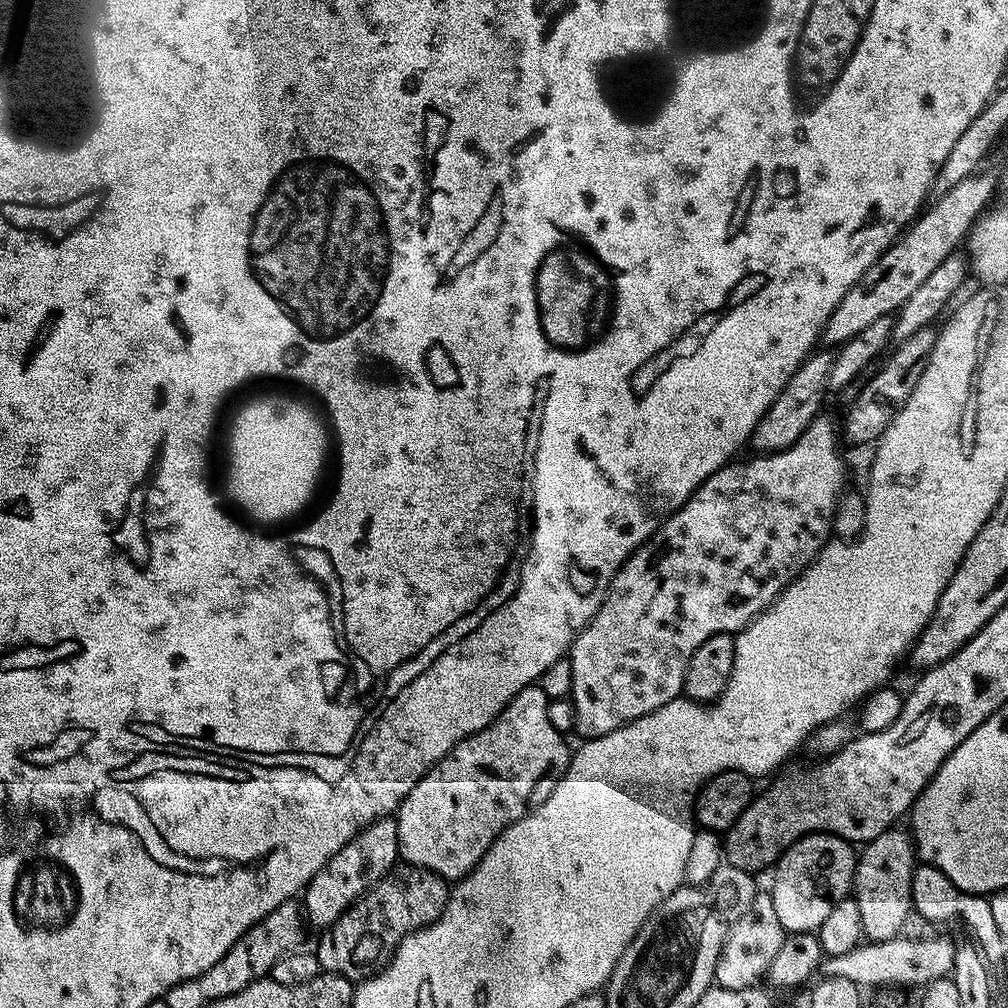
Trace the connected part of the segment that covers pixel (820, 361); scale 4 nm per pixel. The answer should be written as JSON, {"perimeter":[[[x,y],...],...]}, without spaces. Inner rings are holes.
{"perimeter":[[[813,351],[811,356],[807,356],[800,363],[798,370],[794,370],[790,382],[782,386],[778,398],[774,398],[774,402],[752,431],[750,444],[751,447],[756,447],[757,453],[781,452],[784,448],[789,448],[791,444],[798,442],[798,438],[812,425],[812,421],[821,415],[823,408],[820,407],[824,404],[824,392],[829,391],[828,375],[833,353],[820,351]]]}

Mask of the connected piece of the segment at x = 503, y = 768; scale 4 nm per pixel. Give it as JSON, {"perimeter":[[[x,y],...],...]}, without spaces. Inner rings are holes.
{"perimeter":[[[539,686],[523,688],[509,704],[504,705],[504,711],[488,727],[461,740],[449,755],[421,776],[400,801],[395,817],[396,837],[400,839],[399,855],[403,859],[405,856],[409,865],[426,868],[448,882],[459,881],[479,864],[492,847],[492,841],[509,824],[525,815],[531,804],[541,804],[547,798],[548,787],[563,776],[570,763],[570,748],[568,752],[565,737],[547,718],[548,704],[549,698],[542,694]]]}

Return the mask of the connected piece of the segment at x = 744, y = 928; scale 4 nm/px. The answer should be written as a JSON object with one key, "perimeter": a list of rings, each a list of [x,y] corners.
{"perimeter":[[[757,891],[752,898],[752,904],[738,918],[738,922],[732,924],[732,929],[728,932],[728,937],[724,940],[724,945],[720,948],[720,957],[716,959],[715,983],[721,988],[750,988],[757,983],[759,976],[763,977],[772,964],[774,954],[784,945],[786,933],[782,922],[778,922],[778,910],[774,910],[774,902],[767,891]]]}

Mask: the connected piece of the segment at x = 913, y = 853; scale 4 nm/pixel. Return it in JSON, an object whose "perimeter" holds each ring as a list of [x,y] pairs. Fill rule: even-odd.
{"perimeter":[[[889,830],[878,838],[867,841],[863,845],[864,853],[859,853],[854,873],[854,899],[858,902],[858,914],[862,922],[864,936],[869,941],[889,940],[902,933],[902,922],[911,914],[913,909],[911,882],[912,873],[918,864],[918,853],[914,841],[907,831],[896,832]]]}

